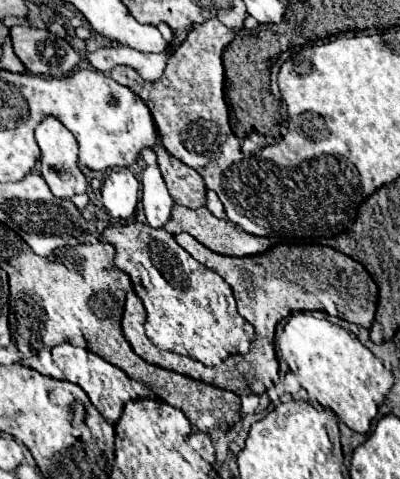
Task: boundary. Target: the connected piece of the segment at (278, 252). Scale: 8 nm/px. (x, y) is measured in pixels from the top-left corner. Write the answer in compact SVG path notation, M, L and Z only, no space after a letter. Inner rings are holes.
M177 233L175 241L193 259L197 259L199 263L203 263L211 271L219 273L231 285L235 299L237 299L237 311L245 321L249 321L253 325L255 337L253 337L250 350L247 353L231 355L229 359L223 361L221 367L215 368L207 367L203 363L187 357L187 355L161 351L145 335L145 327L143 327L145 325L145 307L141 305L141 299L137 297L137 293L131 291L131 293L127 293L125 313L123 313L123 321L121 321L123 333L125 333L127 341L131 343L133 351L153 365L183 373L191 379L201 379L209 385L237 393L239 397L251 395L251 393L265 396L267 390L275 386L275 382L279 380L279 371L259 373L261 377L257 377L257 369L269 369L267 363L278 363L274 338L275 329L283 317L287 317L289 313L295 313L295 311L324 311L330 316L341 317L341 319L355 323L355 325L361 325L365 329L369 329L373 323L375 309L377 309L377 285L375 285L375 281L371 279L371 275L365 271L365 267L361 263L353 261L351 257L347 257L347 255L343 255L331 247L323 247L323 245L313 245L313 247L307 247L307 245L275 245L269 251L259 253L259 255L227 257L227 255L213 253L211 249L205 249L205 245L201 245L189 233ZM271 277L283 279L283 287L271 289Z

